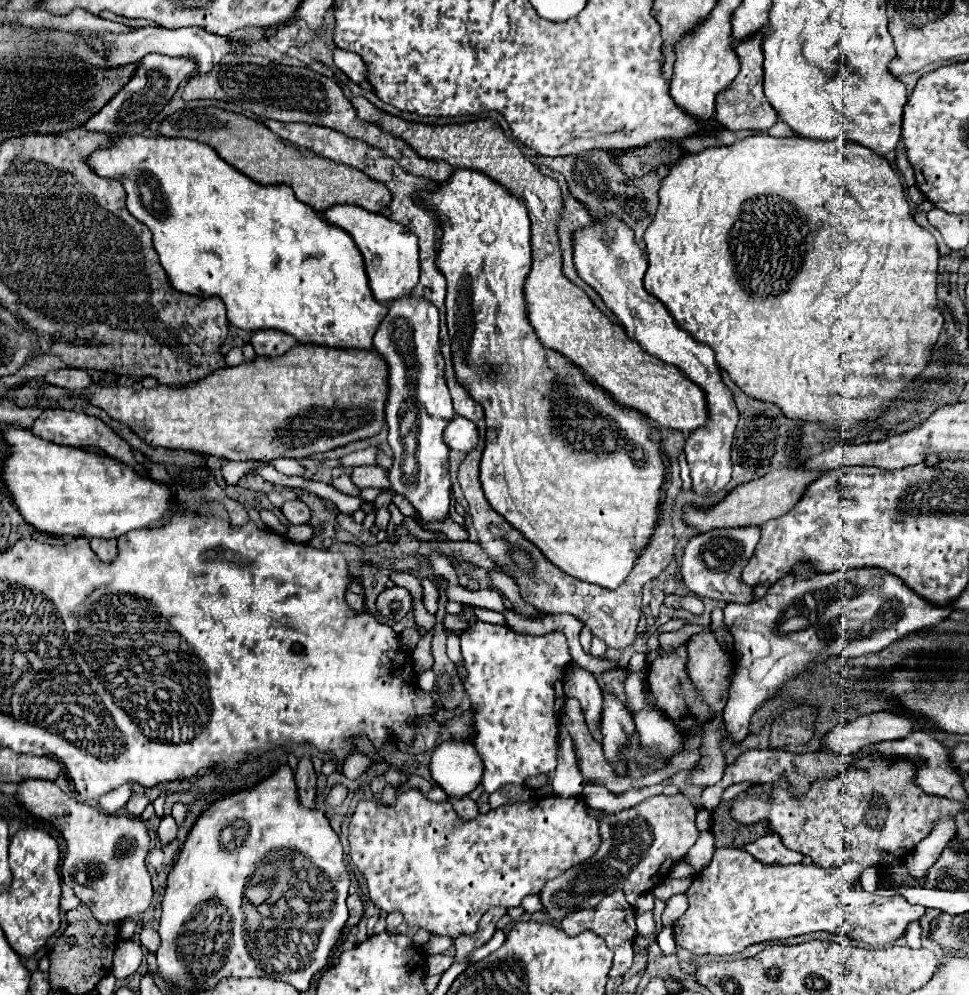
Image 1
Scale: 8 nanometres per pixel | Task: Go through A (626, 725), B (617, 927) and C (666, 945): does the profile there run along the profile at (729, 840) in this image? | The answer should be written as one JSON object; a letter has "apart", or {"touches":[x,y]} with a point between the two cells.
{"A":"apart","B":"apart","C":"apart"}

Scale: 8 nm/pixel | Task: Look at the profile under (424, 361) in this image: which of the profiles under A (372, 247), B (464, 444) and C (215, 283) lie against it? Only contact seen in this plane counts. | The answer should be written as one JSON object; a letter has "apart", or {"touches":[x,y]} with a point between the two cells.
{"A":{"touches":[399,299]},"B":{"touches":[442,433]},"C":{"touches":[378,327]}}

